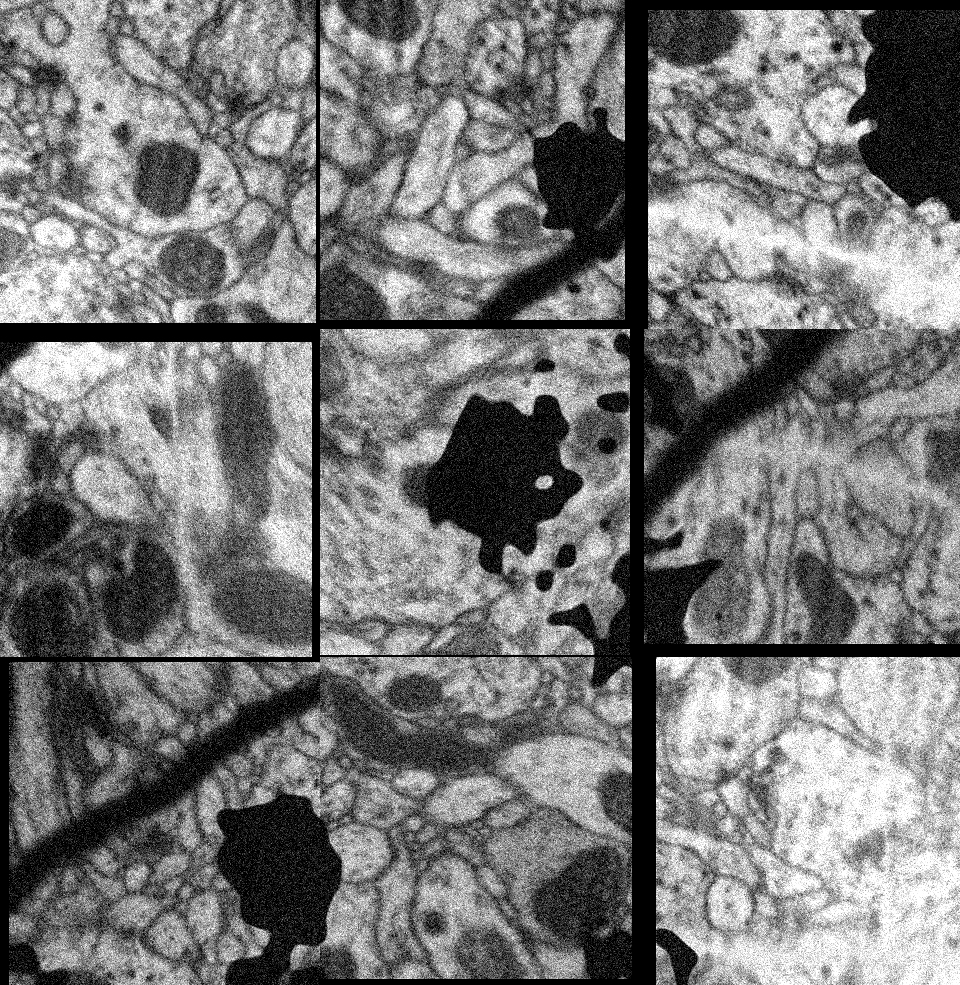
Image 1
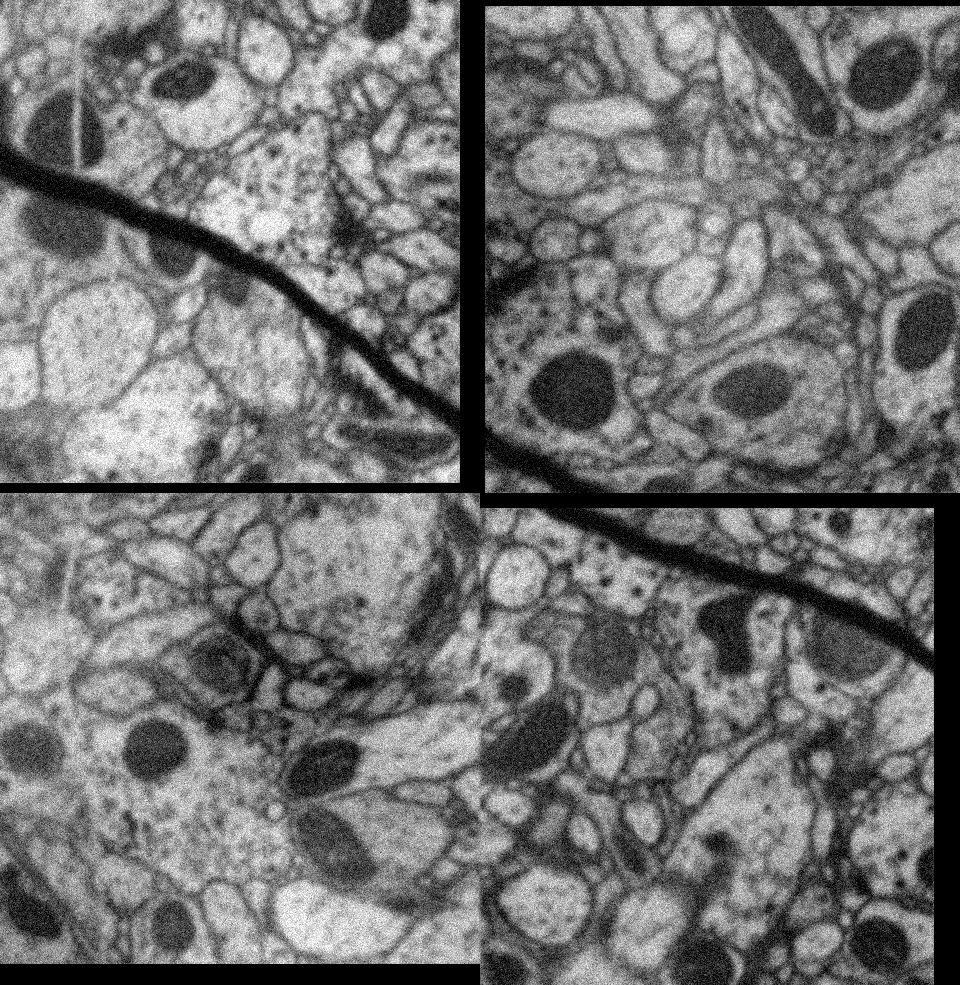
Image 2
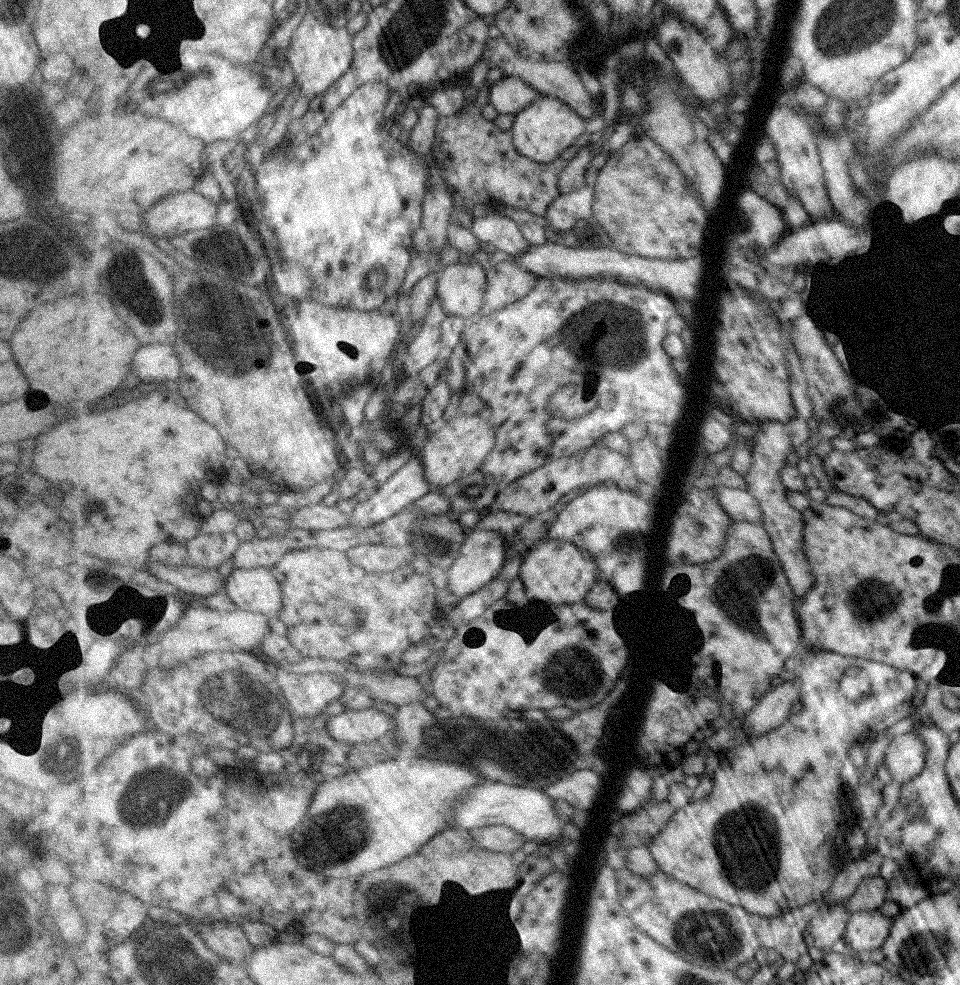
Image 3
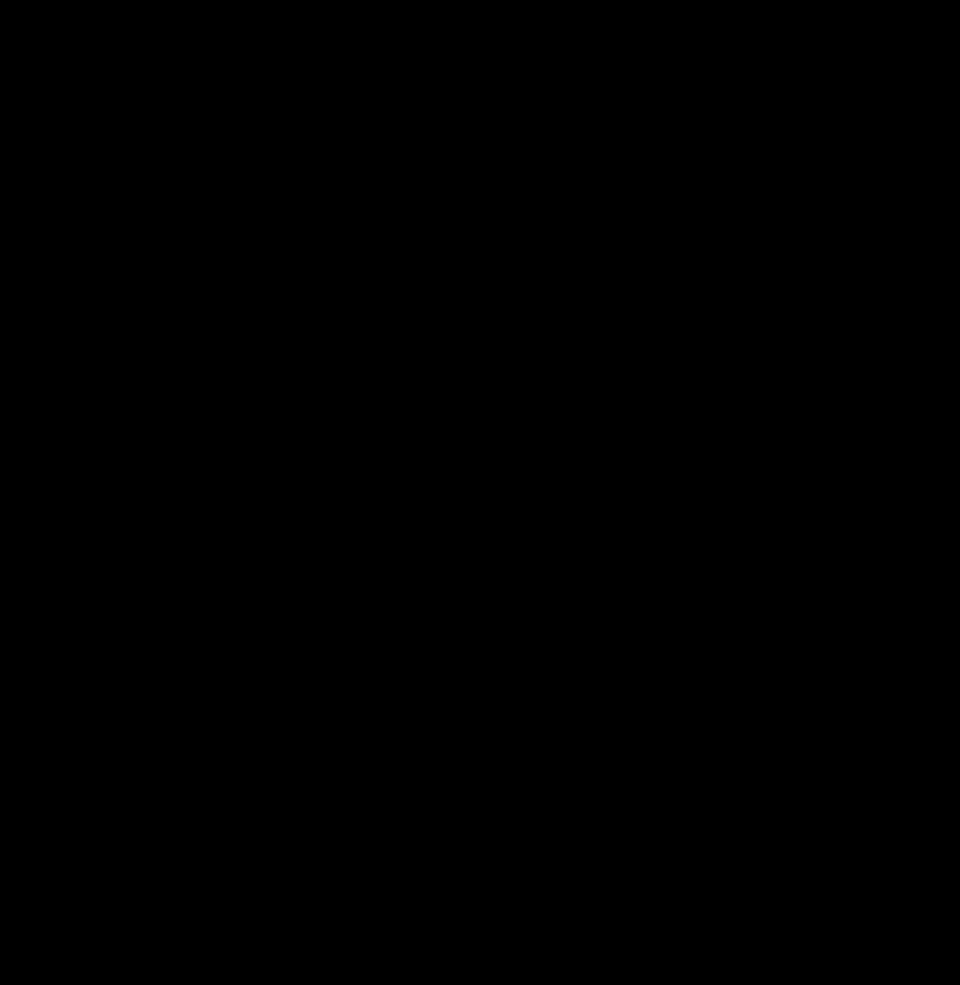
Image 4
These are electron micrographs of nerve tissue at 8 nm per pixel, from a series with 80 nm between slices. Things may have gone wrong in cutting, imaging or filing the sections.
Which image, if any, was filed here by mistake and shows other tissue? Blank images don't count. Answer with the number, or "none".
none

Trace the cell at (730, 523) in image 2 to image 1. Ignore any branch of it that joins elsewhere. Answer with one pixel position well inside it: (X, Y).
(710, 19)

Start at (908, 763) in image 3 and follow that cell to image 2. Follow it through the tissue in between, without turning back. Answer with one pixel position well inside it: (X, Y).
(897, 767)

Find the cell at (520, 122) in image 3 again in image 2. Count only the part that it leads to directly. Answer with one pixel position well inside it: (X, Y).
(557, 166)

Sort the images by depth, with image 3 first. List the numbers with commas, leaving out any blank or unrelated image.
3, 1, 2

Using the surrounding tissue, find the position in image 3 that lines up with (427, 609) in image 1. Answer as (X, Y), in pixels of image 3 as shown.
(209, 906)

